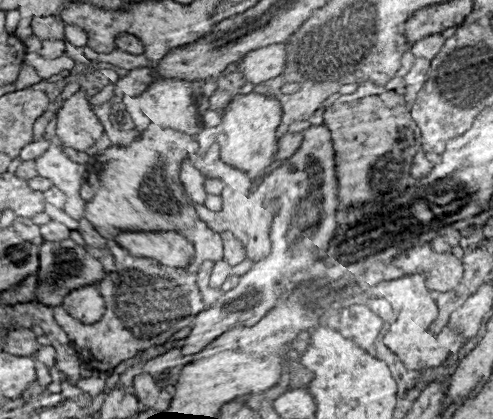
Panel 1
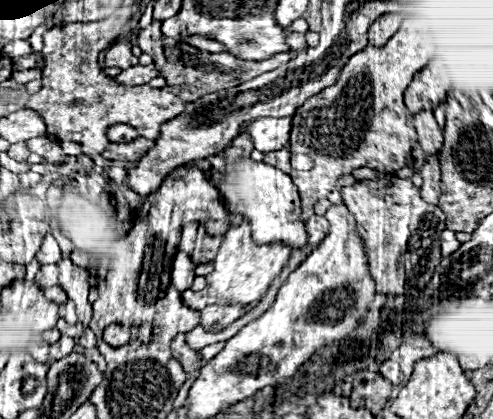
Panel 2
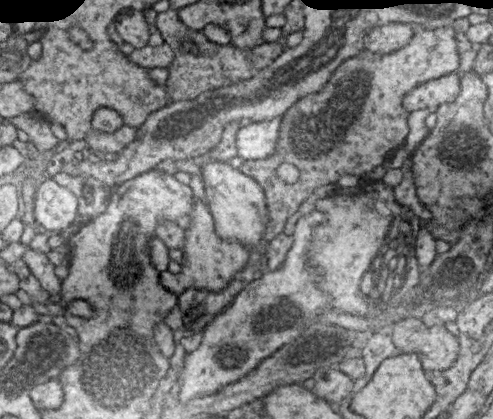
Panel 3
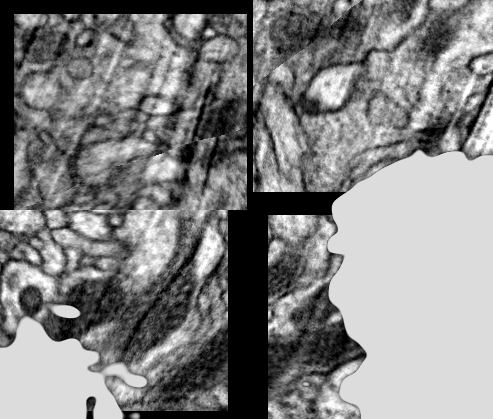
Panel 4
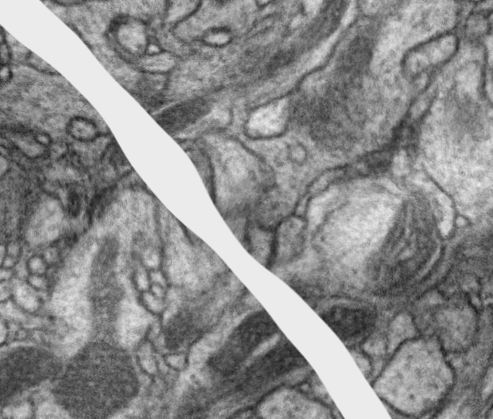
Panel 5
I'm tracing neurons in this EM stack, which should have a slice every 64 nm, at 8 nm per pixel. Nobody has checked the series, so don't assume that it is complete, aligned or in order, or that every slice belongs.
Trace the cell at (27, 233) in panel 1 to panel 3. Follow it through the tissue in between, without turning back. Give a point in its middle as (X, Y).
(0, 311)

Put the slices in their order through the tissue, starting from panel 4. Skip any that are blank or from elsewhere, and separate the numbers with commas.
4, 5, 3, 2, 1

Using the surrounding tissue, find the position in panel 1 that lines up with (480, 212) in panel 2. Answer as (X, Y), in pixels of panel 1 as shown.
(455, 132)

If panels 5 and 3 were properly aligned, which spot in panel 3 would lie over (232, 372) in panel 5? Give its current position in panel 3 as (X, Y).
(242, 360)

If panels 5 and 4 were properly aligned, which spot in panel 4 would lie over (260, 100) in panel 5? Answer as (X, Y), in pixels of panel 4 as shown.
(325, 61)

